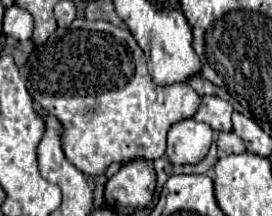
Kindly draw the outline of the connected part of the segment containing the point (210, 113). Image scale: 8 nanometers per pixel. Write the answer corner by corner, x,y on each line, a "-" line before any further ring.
205,95
201,97
201,109
193,115
193,119
211,125
215,131
231,131
232,114
231,103
216,96

